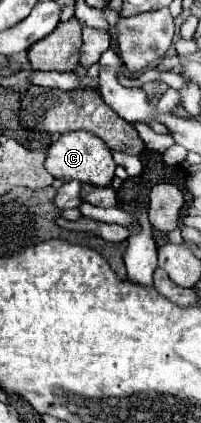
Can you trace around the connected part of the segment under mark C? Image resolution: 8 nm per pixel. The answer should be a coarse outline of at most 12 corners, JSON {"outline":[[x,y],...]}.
{"outline":[[85,130],[51,144],[45,170],[63,182],[107,186],[117,168]]}

